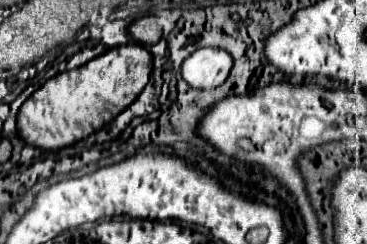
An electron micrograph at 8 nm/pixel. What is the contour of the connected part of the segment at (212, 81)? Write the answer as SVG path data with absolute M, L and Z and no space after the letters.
M198 48L182 64L182 76L192 88L220 86L232 68L232 56L222 48Z

